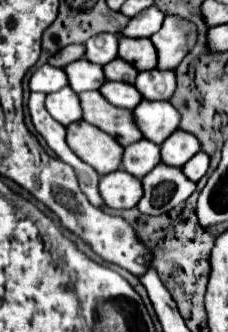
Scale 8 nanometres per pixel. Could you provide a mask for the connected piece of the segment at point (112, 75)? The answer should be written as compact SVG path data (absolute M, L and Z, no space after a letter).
M120 58L112 60L110 64L104 66L104 78L112 80L112 82L126 82L126 84L134 84L136 80L136 68Z

